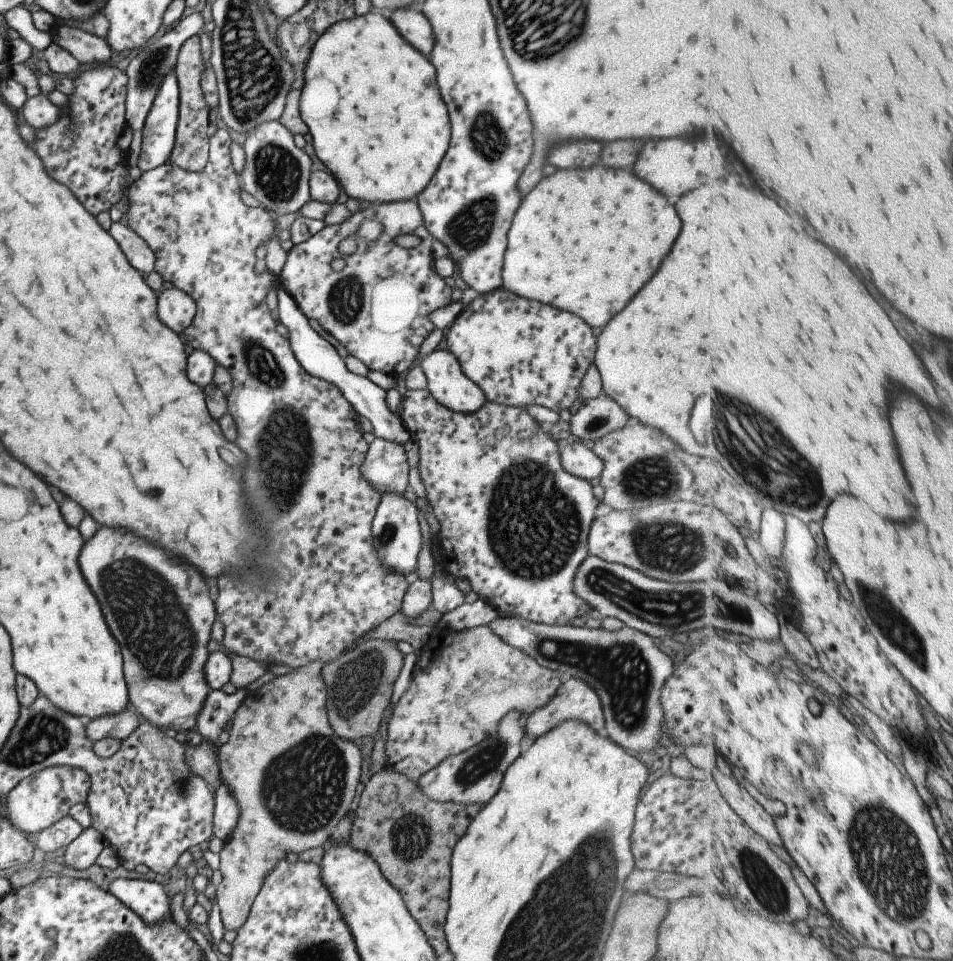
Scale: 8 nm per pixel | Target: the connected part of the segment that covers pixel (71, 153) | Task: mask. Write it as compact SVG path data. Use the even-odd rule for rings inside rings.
M108 64L80 72L73 80L74 91L68 103L58 107L58 120L46 128L35 130L36 152L46 164L46 172L66 186L88 214L98 216L122 203L122 192L130 184L128 156L118 147L125 124L126 84L124 71Z

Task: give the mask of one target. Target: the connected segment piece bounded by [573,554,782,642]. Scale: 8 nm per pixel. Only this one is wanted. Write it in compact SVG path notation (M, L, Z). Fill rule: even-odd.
M588 554L574 576L574 592L600 614L622 620L626 627L644 632L652 638L676 638L687 634L690 638L704 633L746 634L752 639L781 640L777 614L742 590L732 588L726 580L707 580L673 583L644 576L629 566L612 563Z

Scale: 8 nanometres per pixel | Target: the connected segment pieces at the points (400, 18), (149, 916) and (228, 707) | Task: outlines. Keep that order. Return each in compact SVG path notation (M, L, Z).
M404 8L404 10L394 10L394 12L386 13L392 20L394 26L398 28L398 32L422 54L432 52L434 48L434 34L432 34L432 26L422 11L414 8Z
M115 878L109 883L108 892L131 908L148 926L173 920L169 897L156 881Z
M242 688L232 695L225 694L221 690L210 690L206 696L204 706L196 718L195 726L204 740L216 748L216 752L218 748L221 748L220 740L218 740L220 732L234 718L234 713L246 695L246 689Z

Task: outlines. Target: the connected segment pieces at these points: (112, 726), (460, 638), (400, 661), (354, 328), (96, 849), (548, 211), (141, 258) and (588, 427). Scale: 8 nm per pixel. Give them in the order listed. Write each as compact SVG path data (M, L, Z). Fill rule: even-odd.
M130 704L120 714L85 721L86 736L90 736L94 743L106 738L128 738L140 722L140 718L132 712Z
M488 625L462 632L450 632L435 626L433 636L417 654L412 681L400 698L398 706L394 708L386 732L386 758L389 763L387 768L404 774L414 783L418 783L422 774L438 766L444 758L460 754L470 746L486 740L490 734L496 734L500 720L508 712L518 710L527 718L528 714L544 708L554 698L560 686L555 671L540 666L534 658L520 652L518 648L508 646Z
M370 639L322 668L322 680L328 692L328 720L340 738L354 741L363 736L373 736L374 731L380 728L384 711L390 706L394 684L404 666L405 656L396 644L392 639Z
M414 200L392 203L370 204L372 208L360 209L343 224L324 225L324 228L308 238L306 242L294 245L287 252L286 264L278 277L280 285L298 304L298 308L308 320L314 319L340 344L343 344L350 355L364 362L369 370L385 372L392 377L409 371L418 356L418 348L426 337L436 328L432 313L452 302L452 291L435 271L435 258L432 254L433 236L424 226L424 216L419 204ZM365 219L375 219L382 224L382 232L377 240L369 241L356 238L356 232ZM402 234L414 234L420 238L420 244L413 248L402 248L394 239ZM346 238L356 238L359 246L350 255L340 252L340 242ZM342 260L344 268L334 270L330 264Z
M90 826L67 846L67 850L64 851L64 862L70 868L86 870L97 862L105 846L103 834Z
M604 166L558 170L552 176L542 177L520 202L507 233L508 245L503 260L503 288L526 300L535 300L548 306L579 316L590 328L604 328L638 290L658 272L662 260L672 250L680 234L680 218L676 210L650 184L636 178L628 170L612 170ZM616 246L634 246L628 262L618 262Z
M124 221L112 223L110 230L107 231L126 255L130 266L133 266L138 272L151 273L154 270L154 266L156 266L154 252L134 230L130 230L125 225Z
M600 392L600 396L584 402L571 416L570 432L580 440L595 442L602 436L624 428L632 418L614 400Z

